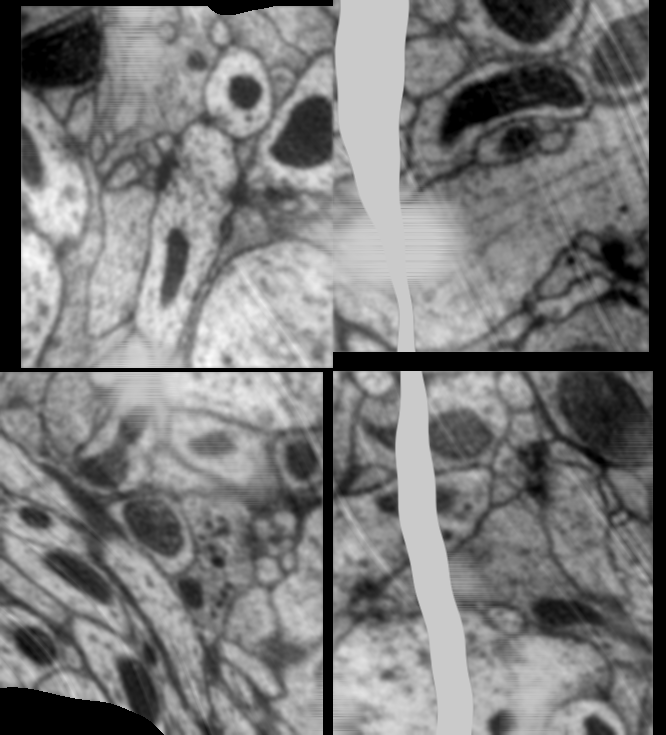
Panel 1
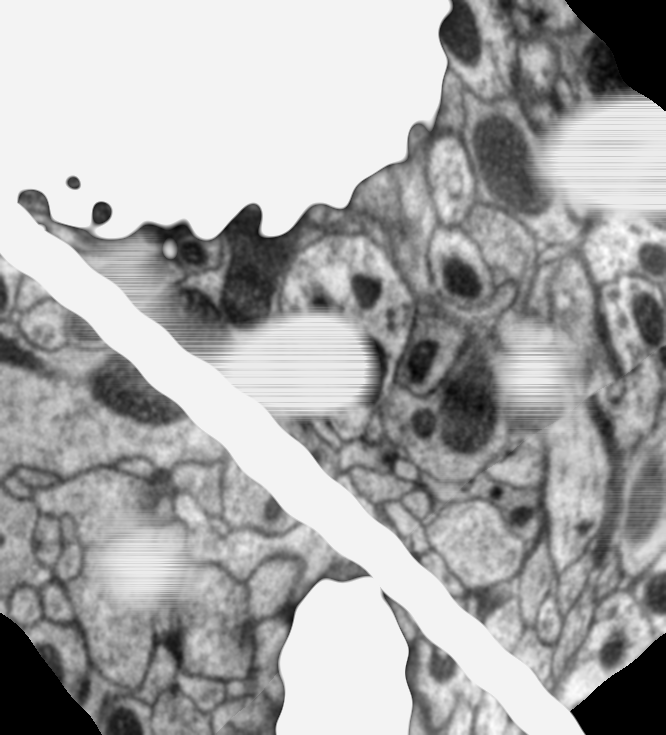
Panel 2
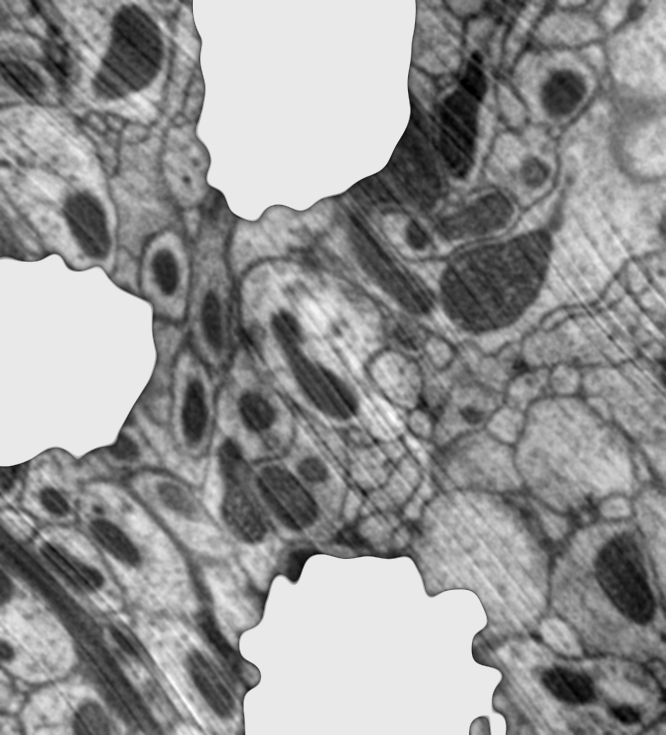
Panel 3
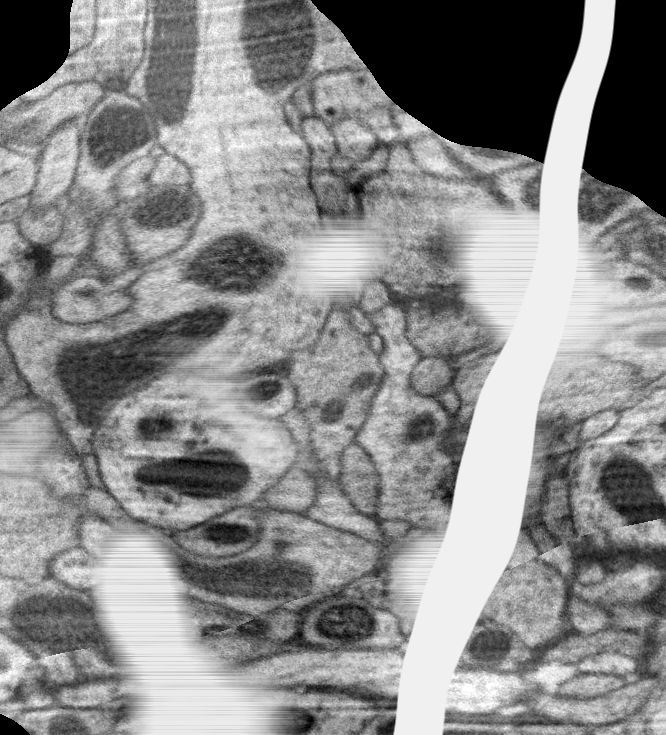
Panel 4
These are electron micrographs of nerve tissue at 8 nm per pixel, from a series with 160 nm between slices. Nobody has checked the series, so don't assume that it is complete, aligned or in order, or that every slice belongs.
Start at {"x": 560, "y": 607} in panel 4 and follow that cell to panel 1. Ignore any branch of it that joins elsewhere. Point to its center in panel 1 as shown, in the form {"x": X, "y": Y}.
{"x": 251, "y": 621}

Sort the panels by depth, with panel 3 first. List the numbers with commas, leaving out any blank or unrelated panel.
3, 2, 4, 1

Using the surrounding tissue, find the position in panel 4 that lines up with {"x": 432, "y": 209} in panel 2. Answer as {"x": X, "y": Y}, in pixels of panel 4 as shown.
{"x": 88, "y": 539}

